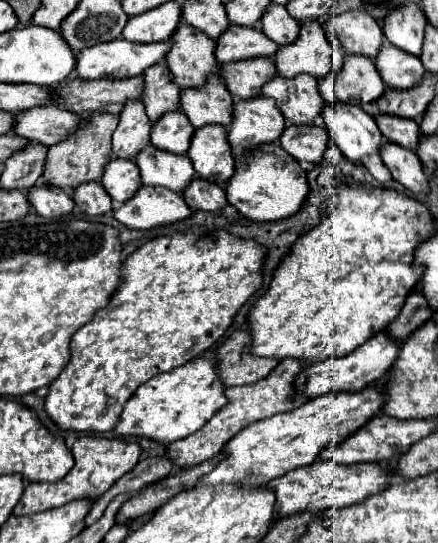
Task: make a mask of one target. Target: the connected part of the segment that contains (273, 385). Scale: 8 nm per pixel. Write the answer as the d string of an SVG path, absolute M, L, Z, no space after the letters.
M283 360L279 362L279 366L263 380L249 384L249 386L233 386L233 388L225 388L225 398L227 404L217 410L213 414L213 418L197 432L193 432L191 436L183 438L183 440L175 440L167 446L167 458L173 462L175 468L191 468L197 466L205 460L211 460L215 454L219 454L219 450L225 446L225 442L229 442L243 426L253 424L257 420L275 416L279 412L289 412L295 410L297 406L305 404L307 398L295 394L293 390L293 380L299 374L299 370L303 368L303 362L299 360Z

